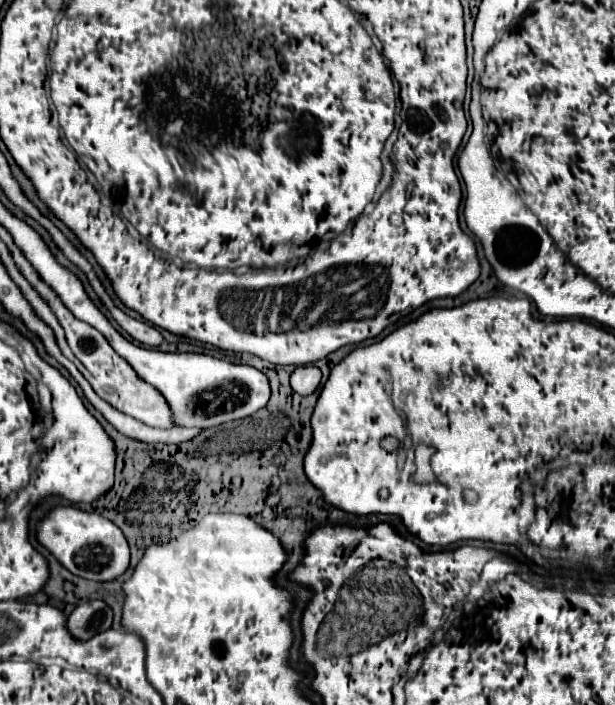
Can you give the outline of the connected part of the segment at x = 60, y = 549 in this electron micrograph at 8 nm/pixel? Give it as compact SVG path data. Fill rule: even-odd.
M56 507L38 525L38 541L68 571L90 581L114 581L130 567L130 547L126 537L112 521L106 521L98 513L86 513L74 507Z

